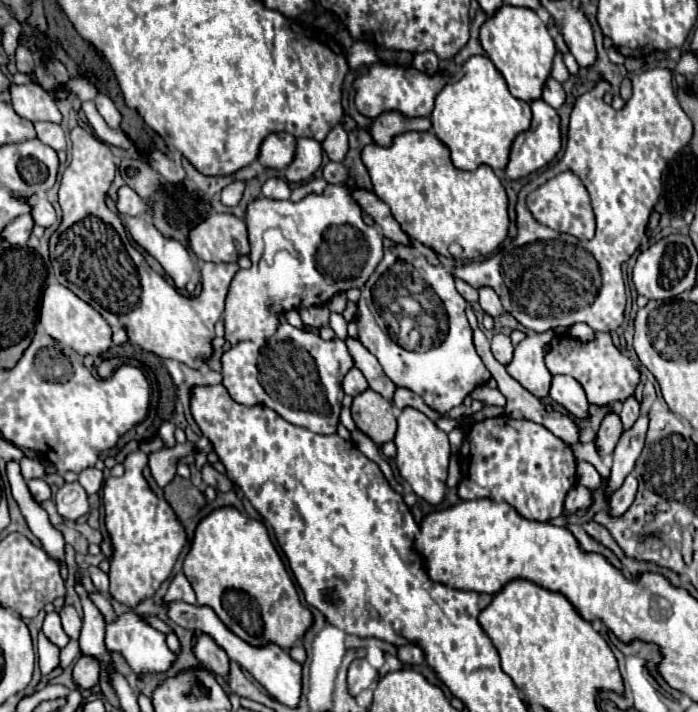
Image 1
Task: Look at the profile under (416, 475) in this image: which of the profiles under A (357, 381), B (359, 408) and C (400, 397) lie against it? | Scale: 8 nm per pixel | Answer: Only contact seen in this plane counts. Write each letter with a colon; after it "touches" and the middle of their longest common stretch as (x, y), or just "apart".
A: apart
B: touches (396, 426)
C: touches (417, 410)

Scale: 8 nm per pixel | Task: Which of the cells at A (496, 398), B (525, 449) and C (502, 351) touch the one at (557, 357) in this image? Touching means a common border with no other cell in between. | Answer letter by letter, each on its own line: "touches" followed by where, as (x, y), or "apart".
A: apart
B: apart
C: apart

